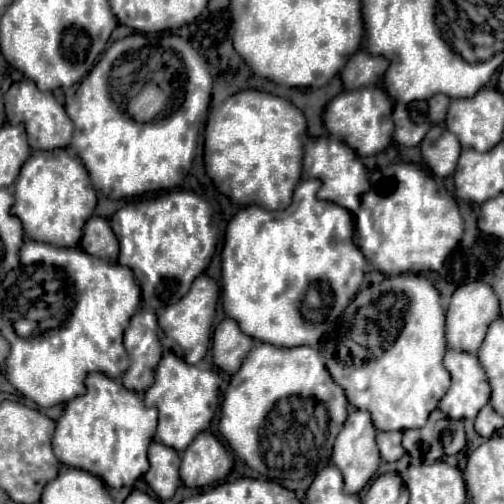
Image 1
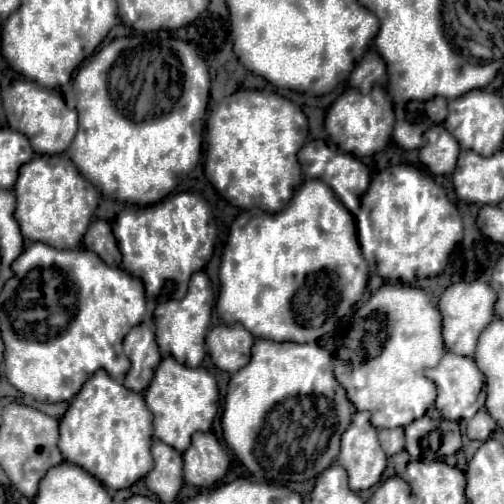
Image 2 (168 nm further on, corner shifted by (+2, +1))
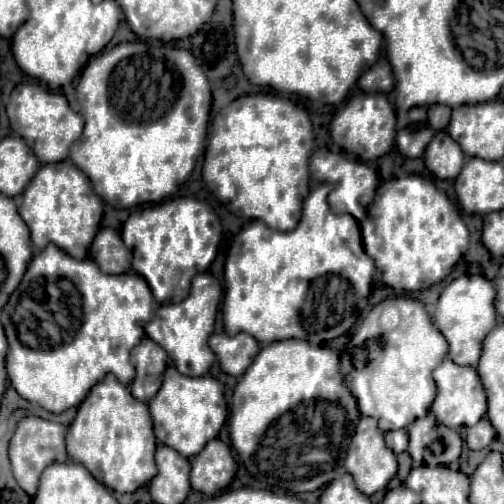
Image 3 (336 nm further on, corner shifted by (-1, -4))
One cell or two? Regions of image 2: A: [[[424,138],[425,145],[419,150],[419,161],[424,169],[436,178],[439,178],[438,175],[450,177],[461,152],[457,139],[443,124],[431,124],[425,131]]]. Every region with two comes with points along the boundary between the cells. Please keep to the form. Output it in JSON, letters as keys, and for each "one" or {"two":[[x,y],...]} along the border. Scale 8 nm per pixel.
{"A":"one"}

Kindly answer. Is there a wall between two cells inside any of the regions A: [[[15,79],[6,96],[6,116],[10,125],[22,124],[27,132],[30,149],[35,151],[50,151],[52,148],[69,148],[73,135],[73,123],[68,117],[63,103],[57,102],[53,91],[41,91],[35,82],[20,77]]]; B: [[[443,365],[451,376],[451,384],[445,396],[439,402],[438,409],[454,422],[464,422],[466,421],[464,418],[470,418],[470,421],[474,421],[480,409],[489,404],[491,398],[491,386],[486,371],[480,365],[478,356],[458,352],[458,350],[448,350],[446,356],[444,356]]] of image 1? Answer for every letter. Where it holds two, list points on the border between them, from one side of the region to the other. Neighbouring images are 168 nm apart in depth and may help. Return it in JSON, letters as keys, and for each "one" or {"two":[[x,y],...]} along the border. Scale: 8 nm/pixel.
{"A":"one","B":"one"}

